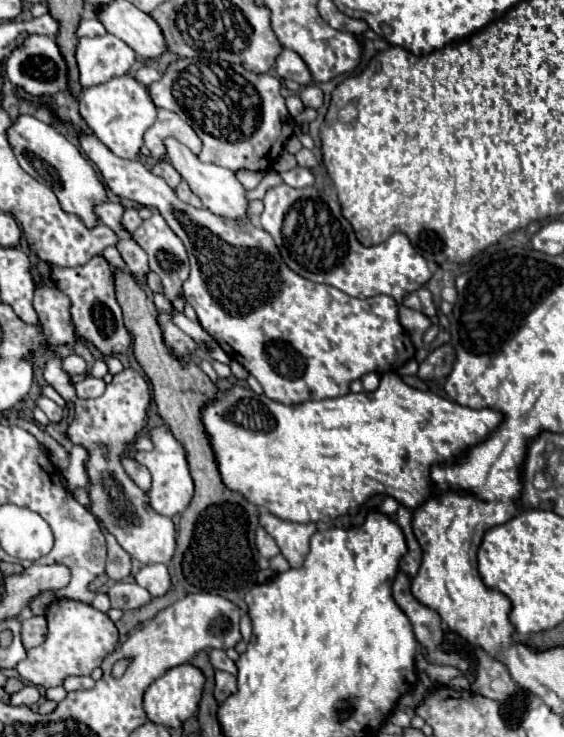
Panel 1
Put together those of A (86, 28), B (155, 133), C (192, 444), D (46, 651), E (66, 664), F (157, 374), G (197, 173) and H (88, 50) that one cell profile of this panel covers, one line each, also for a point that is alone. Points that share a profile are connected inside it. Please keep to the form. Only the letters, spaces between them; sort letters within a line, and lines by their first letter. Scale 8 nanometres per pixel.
A
B
C F
D E
G
H

